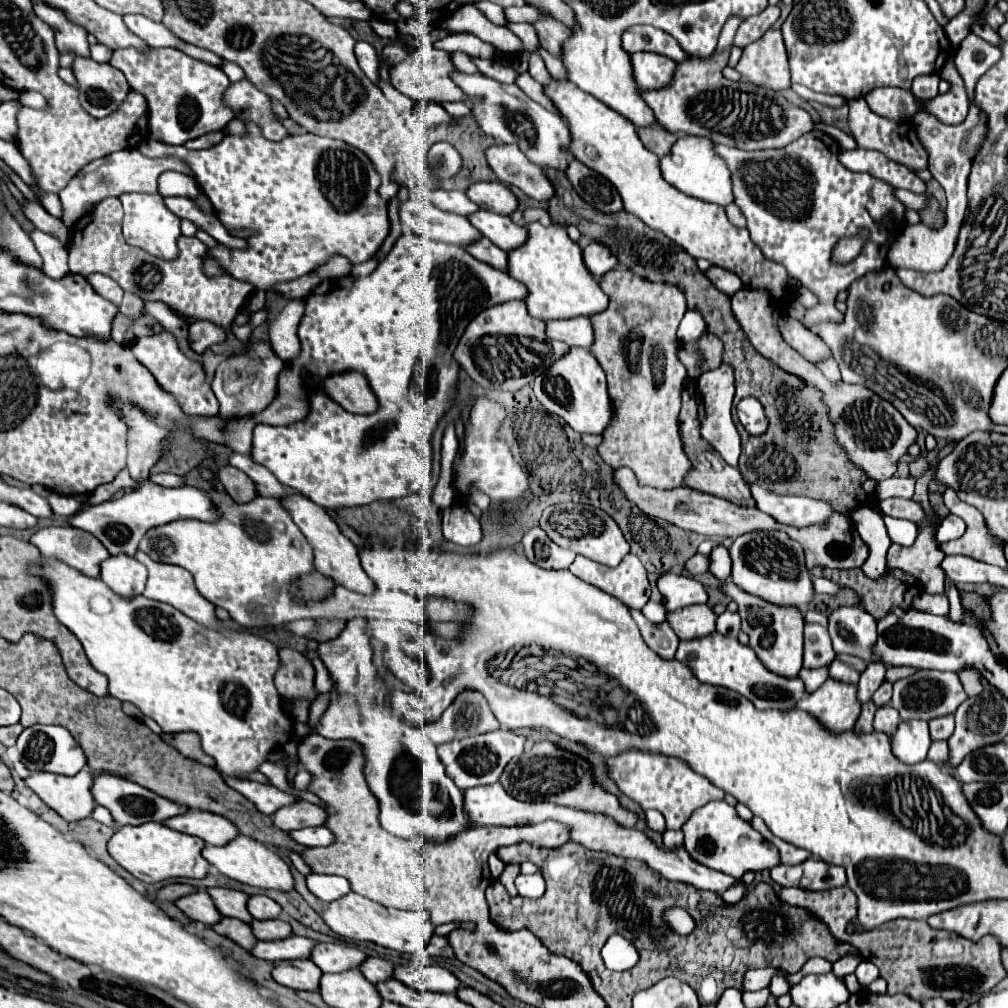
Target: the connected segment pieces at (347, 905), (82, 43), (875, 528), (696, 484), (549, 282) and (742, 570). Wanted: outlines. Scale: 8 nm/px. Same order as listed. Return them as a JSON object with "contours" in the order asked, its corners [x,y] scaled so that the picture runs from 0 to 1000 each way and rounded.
{"contours":[[[[344,886],[342,890],[328,894],[326,900],[318,906],[318,910],[328,920],[328,924],[338,930],[344,930],[350,934],[370,934],[378,939],[386,939],[398,945],[410,945],[414,941],[422,941],[432,922],[424,904],[420,906],[396,904],[390,900],[382,900],[378,896],[372,896],[354,886]]],[[[35,5],[35,15],[55,31],[55,45],[61,53],[74,53],[76,57],[90,55],[86,43],[86,31],[66,21],[61,11],[55,11],[53,7],[47,5]]],[[[850,503],[846,505],[844,509],[844,515],[848,519],[848,525],[850,529],[854,531],[854,535],[858,537],[858,541],[862,543],[862,553],[860,557],[856,559],[856,568],[864,574],[870,574],[878,568],[878,551],[880,551],[880,545],[884,543],[884,535],[880,531],[880,525],[878,525],[878,519],[876,519],[876,513],[874,509],[866,507],[864,503]]],[[[686,406],[684,408],[676,408],[674,420],[676,420],[676,436],[678,436],[678,441],[682,443],[682,451],[686,451],[686,457],[689,459],[689,467],[686,467],[686,471],[682,473],[682,481],[686,485],[691,485],[691,487],[697,487],[697,489],[703,489],[703,491],[721,495],[721,497],[725,497],[729,501],[749,503],[749,495],[745,493],[745,485],[737,477],[737,473],[733,471],[733,465],[721,461],[715,455],[715,451],[703,439],[699,439],[699,436],[695,434],[691,408],[686,408]]],[[[535,221],[523,223],[525,235],[519,245],[505,249],[505,273],[521,281],[525,293],[521,297],[523,307],[537,318],[568,316],[574,313],[592,313],[602,307],[604,295],[598,293],[594,279],[582,269],[576,245],[564,237],[557,223],[539,225]]],[[[745,527],[731,533],[723,545],[727,555],[725,576],[745,590],[755,590],[757,594],[771,600],[787,600],[799,604],[807,594],[805,570],[799,563],[799,549],[793,537],[785,535],[779,527]]]]}

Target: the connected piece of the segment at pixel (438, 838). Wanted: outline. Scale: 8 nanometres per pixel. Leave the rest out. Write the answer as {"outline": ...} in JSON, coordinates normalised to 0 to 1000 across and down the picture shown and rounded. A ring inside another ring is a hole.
{"outline":[[[352,612],[344,616],[342,628],[316,640],[318,656],[332,676],[332,691],[313,725],[324,733],[352,733],[362,741],[364,779],[376,795],[376,816],[386,826],[400,832],[422,830],[430,836],[443,836],[465,822],[459,785],[443,771],[422,723],[400,717],[380,695],[384,682],[368,658],[370,642],[364,618],[364,614]]]}

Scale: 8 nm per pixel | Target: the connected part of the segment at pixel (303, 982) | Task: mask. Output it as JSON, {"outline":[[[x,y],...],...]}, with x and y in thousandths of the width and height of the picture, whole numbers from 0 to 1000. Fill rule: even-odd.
{"outline":[[[307,951],[279,953],[271,963],[271,971],[275,975],[299,983],[316,983],[318,967],[320,967],[318,961]]]}

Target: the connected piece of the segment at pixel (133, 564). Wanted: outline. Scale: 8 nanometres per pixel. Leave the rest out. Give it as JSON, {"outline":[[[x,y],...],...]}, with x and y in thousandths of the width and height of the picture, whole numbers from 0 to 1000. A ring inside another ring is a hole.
{"outline":[[[110,551],[100,559],[100,576],[104,576],[116,590],[140,590],[146,576],[146,563],[128,551]]]}

